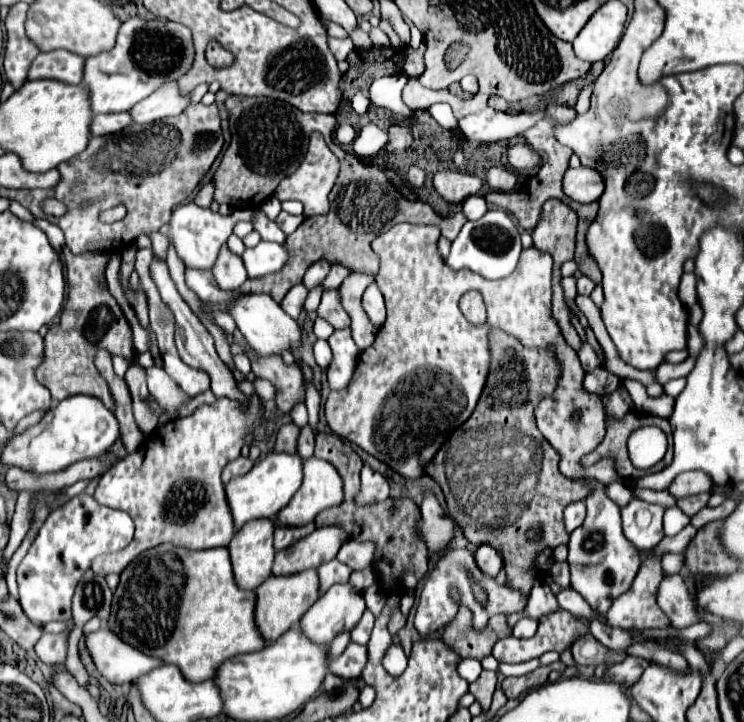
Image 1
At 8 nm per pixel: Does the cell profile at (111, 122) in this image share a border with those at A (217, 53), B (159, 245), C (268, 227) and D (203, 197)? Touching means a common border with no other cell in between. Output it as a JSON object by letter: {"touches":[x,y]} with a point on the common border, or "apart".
{"A":"apart","B":"apart","C":"apart","D":"apart"}

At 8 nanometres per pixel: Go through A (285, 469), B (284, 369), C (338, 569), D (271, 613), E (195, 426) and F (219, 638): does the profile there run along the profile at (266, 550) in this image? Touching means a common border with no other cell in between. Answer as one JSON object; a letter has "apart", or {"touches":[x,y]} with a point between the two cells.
{"A":{"touches":[252,520]},"B":"apart","C":"apart","D":{"touches":[262,582]},"E":{"touches":[232,538]},"F":{"touches":[233,573]}}

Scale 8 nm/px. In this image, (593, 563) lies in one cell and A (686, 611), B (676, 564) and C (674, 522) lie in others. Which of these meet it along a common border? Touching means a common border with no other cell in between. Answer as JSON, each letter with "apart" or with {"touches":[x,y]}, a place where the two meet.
{"A":"apart","B":"apart","C":"apart"}

